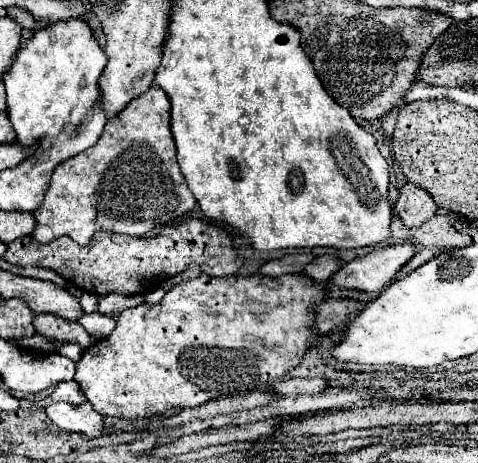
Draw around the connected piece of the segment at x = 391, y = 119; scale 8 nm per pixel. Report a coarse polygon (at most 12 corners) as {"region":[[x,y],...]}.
{"region":[[397,108],[381,118],[381,128],[387,138],[393,136]]}

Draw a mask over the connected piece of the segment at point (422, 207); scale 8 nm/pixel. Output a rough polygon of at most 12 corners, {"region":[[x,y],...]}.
{"region":[[413,184],[399,190],[393,208],[407,228],[437,214],[429,192]]}

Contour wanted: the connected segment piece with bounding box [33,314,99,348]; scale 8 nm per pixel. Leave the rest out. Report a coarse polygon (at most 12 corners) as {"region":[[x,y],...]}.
{"region":[[37,314],[37,334],[57,342],[77,342],[83,348],[94,340],[81,324],[55,314]]}

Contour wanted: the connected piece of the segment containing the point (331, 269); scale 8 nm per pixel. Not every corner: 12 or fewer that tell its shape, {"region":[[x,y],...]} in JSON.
{"region":[[331,256],[315,258],[301,276],[325,284],[337,270],[339,262]]}

